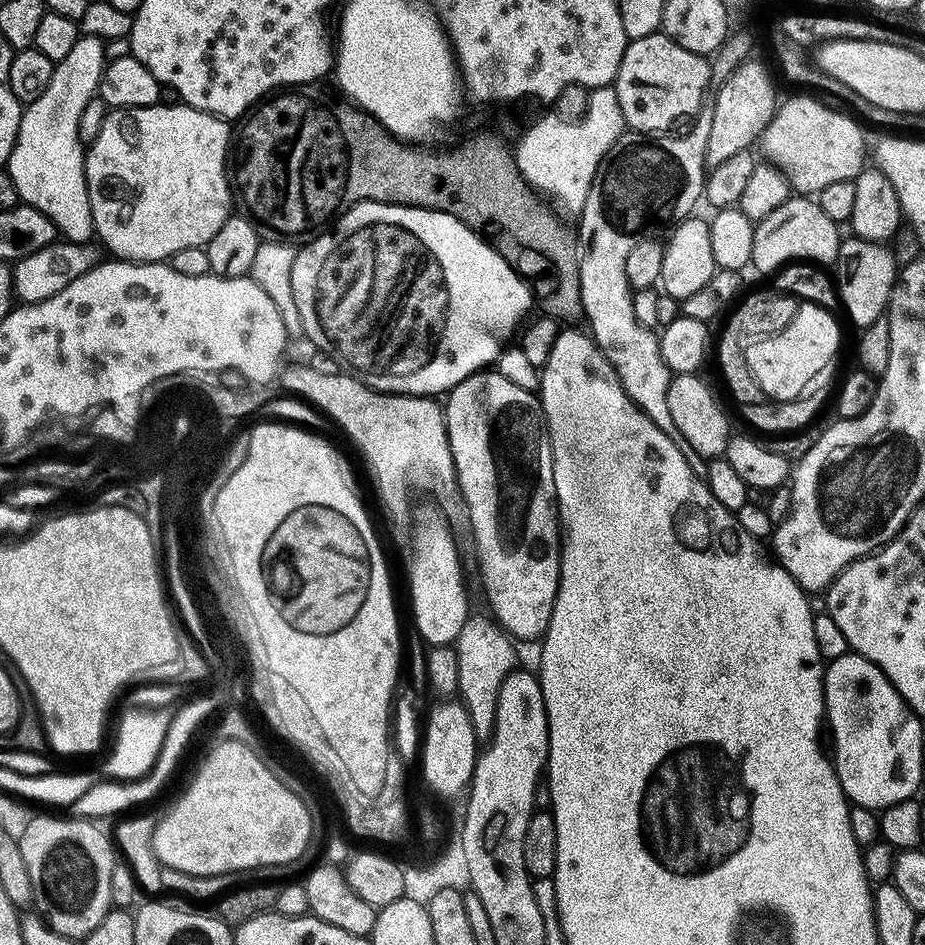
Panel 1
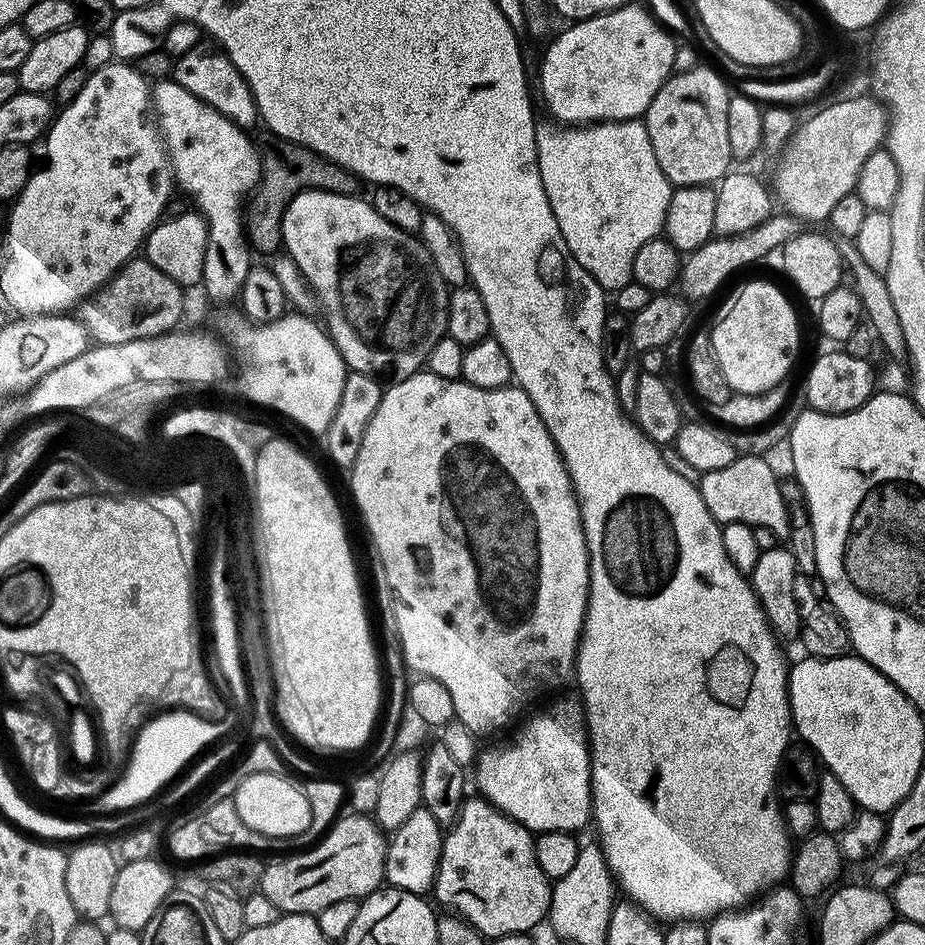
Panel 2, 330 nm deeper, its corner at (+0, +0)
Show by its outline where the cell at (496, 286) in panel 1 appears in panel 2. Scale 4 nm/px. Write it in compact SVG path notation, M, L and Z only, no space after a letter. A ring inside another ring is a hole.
M311 190L298 194L288 203L280 222L282 248L312 287L319 311L324 311L326 331L349 369L377 378L385 376L393 381L404 380L425 365L422 356L402 356L400 368L388 368L390 318L404 296L406 300L414 296L416 288L420 288L420 280L434 279L429 275L434 260L431 250L418 237L403 232L378 209L360 199L359 195L339 196ZM334 272L364 278L360 298L334 298ZM380 342L382 354L378 354Z

